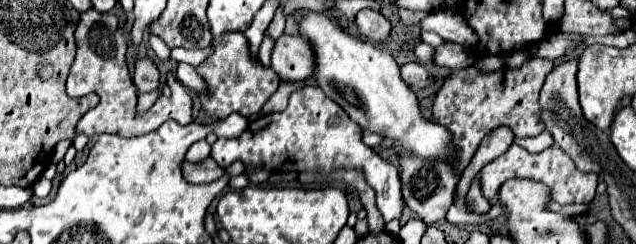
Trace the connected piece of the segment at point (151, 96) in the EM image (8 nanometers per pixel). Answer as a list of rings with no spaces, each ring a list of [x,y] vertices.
[[[159,90],[150,93],[142,93],[138,95],[137,115],[144,114],[161,95]]]

